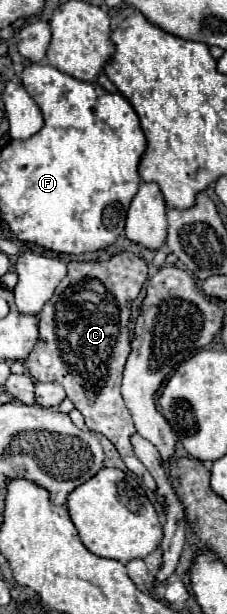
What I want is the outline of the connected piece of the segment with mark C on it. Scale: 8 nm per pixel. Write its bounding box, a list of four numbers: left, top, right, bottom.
[25,251,155,491]

